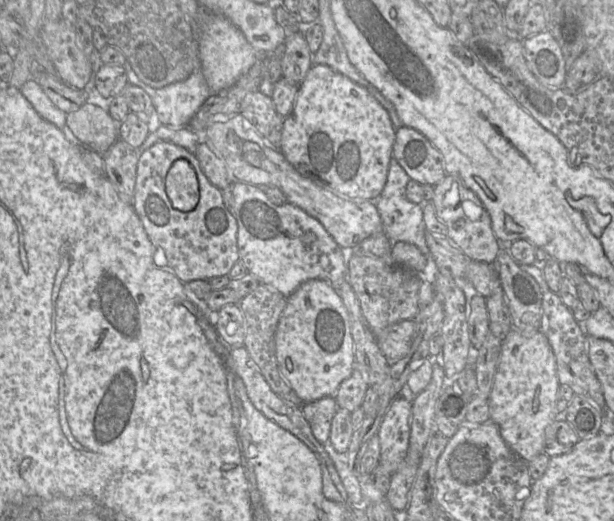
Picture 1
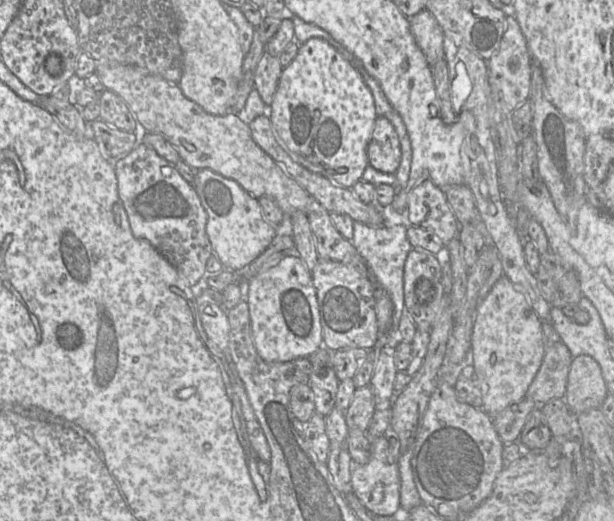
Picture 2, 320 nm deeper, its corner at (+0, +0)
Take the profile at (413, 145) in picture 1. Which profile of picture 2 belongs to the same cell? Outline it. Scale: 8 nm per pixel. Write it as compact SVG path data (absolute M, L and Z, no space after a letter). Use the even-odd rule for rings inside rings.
M377 116L367 147L369 164L376 170L395 174L401 161L401 147L398 134L391 122Z

